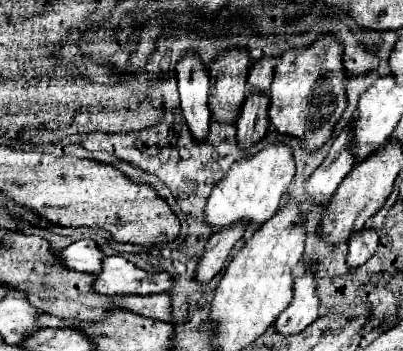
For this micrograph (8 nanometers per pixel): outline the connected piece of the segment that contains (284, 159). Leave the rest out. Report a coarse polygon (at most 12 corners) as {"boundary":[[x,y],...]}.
{"boundary":[[268,142],[212,190],[214,228],[272,218],[294,178],[290,144]]}

